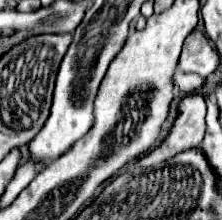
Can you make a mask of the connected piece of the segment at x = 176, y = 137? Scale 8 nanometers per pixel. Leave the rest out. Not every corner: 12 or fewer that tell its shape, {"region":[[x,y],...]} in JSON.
{"region":[[201,93],[179,101],[167,137],[135,165],[169,161],[205,135]]}

